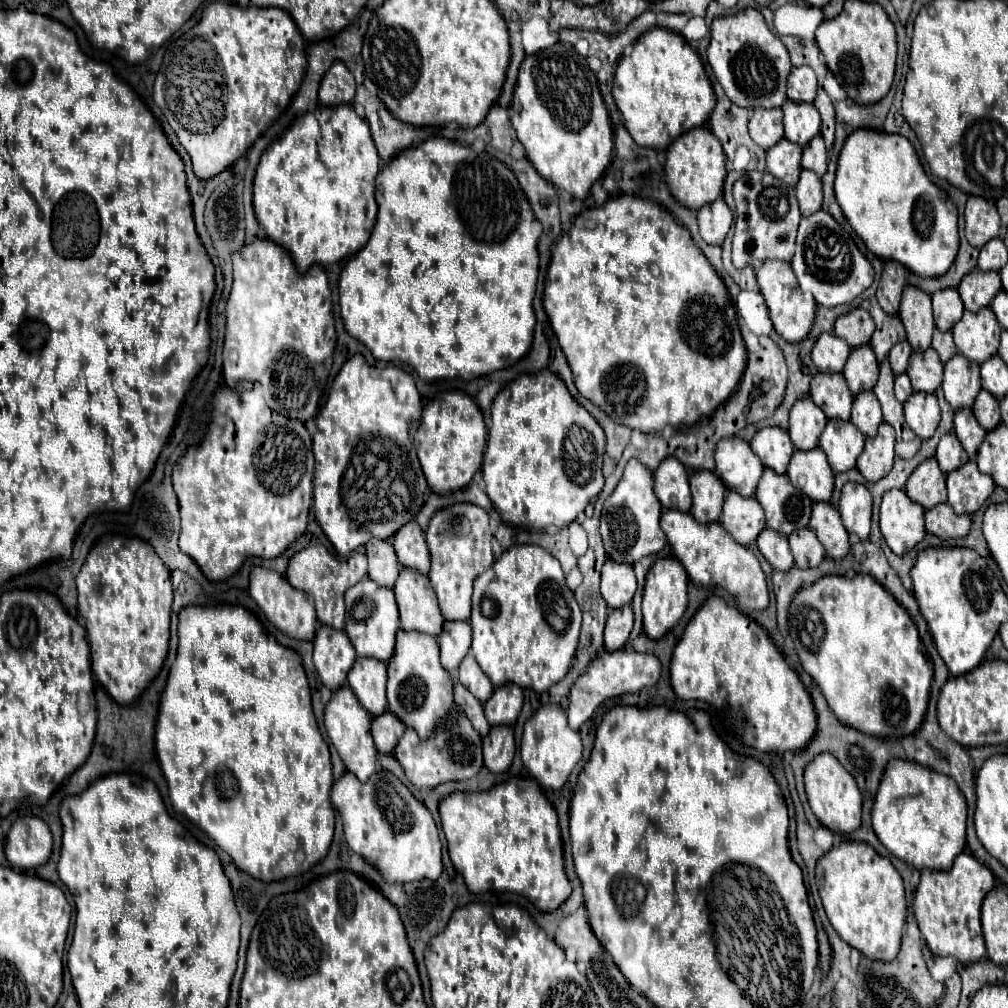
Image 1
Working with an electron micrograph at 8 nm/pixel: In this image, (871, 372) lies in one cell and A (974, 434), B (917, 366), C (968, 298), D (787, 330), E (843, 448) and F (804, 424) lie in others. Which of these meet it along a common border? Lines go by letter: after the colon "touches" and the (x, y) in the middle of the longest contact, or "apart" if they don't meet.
A: apart
B: apart
C: apart
D: apart
E: apart
F: apart

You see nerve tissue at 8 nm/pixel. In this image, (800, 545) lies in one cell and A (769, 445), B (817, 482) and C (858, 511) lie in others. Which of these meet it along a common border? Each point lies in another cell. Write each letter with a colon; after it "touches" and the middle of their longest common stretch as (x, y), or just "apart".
A: apart
B: apart
C: apart

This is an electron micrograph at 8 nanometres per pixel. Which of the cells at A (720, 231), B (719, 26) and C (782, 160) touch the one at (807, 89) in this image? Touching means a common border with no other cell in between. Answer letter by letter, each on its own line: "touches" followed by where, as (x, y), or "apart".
A: apart
B: touches (786, 83)
C: apart

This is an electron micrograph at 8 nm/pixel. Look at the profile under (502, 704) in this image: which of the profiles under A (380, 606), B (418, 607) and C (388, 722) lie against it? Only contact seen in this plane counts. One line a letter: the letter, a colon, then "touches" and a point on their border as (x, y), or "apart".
A: apart
B: apart
C: apart

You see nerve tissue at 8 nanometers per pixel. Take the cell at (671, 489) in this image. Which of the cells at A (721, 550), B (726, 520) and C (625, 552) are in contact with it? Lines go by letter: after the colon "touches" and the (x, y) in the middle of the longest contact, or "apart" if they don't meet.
A: touches (677, 510)
B: apart
C: touches (655, 493)

